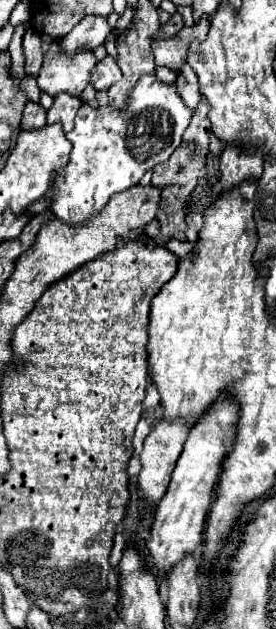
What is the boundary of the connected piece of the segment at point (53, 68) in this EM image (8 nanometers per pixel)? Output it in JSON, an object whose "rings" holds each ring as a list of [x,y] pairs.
{"rings":[[[53,43],[45,53],[43,67],[37,75],[37,85],[51,97],[57,97],[59,93],[79,97],[81,91],[89,85],[95,63],[97,59],[91,51],[81,51],[79,55],[69,57],[57,47],[57,43]]]}

